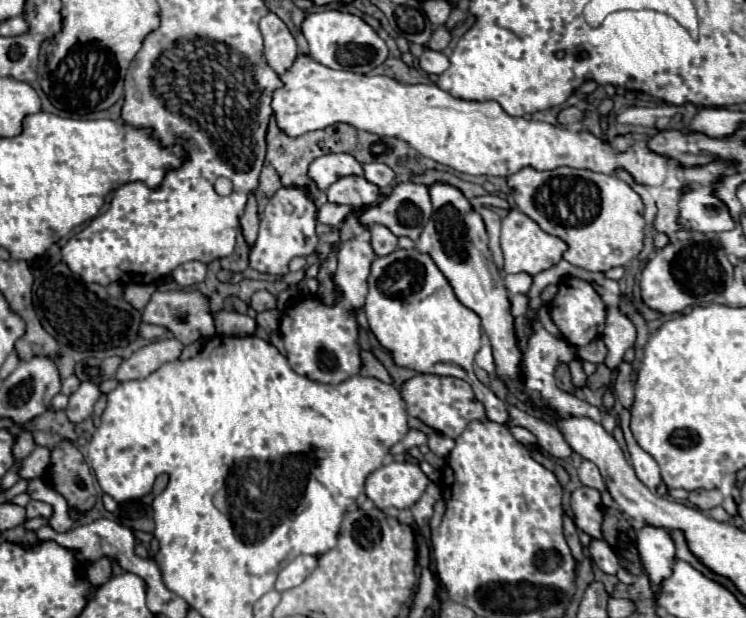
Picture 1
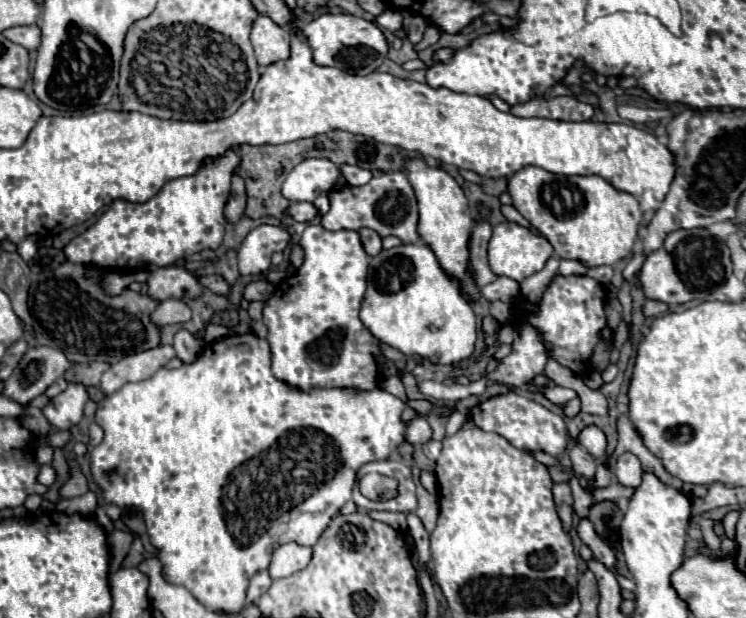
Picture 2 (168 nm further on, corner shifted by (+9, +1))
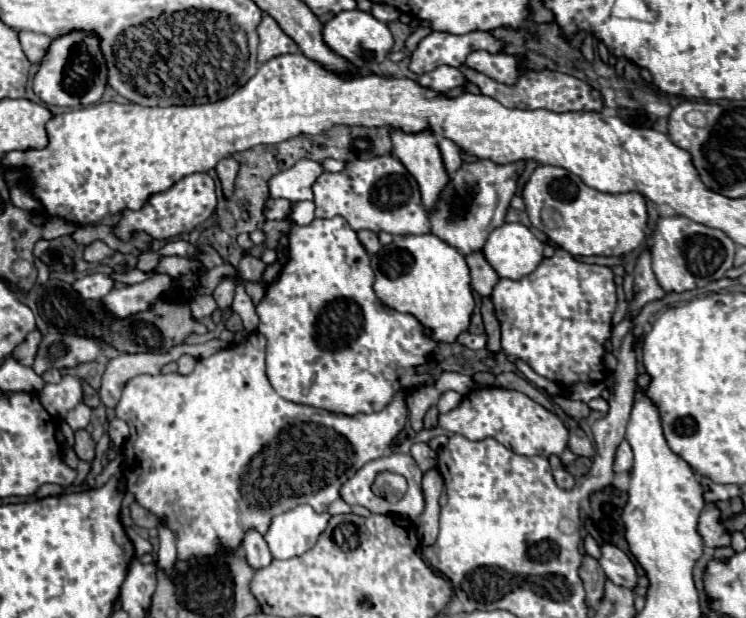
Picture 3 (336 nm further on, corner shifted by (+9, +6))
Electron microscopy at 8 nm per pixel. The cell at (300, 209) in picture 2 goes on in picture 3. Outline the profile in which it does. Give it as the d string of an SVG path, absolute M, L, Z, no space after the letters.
M269 198L265 202L265 210L263 214L269 218L269 220L285 220L291 212L291 202L289 200L275 200L275 198Z

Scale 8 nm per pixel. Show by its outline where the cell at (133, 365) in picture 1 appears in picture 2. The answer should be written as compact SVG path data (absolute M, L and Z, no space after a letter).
M157 345L155 349L141 351L137 355L127 355L103 373L101 389L105 395L109 395L129 381L149 379L157 369L161 369L173 357L175 349L171 345Z

